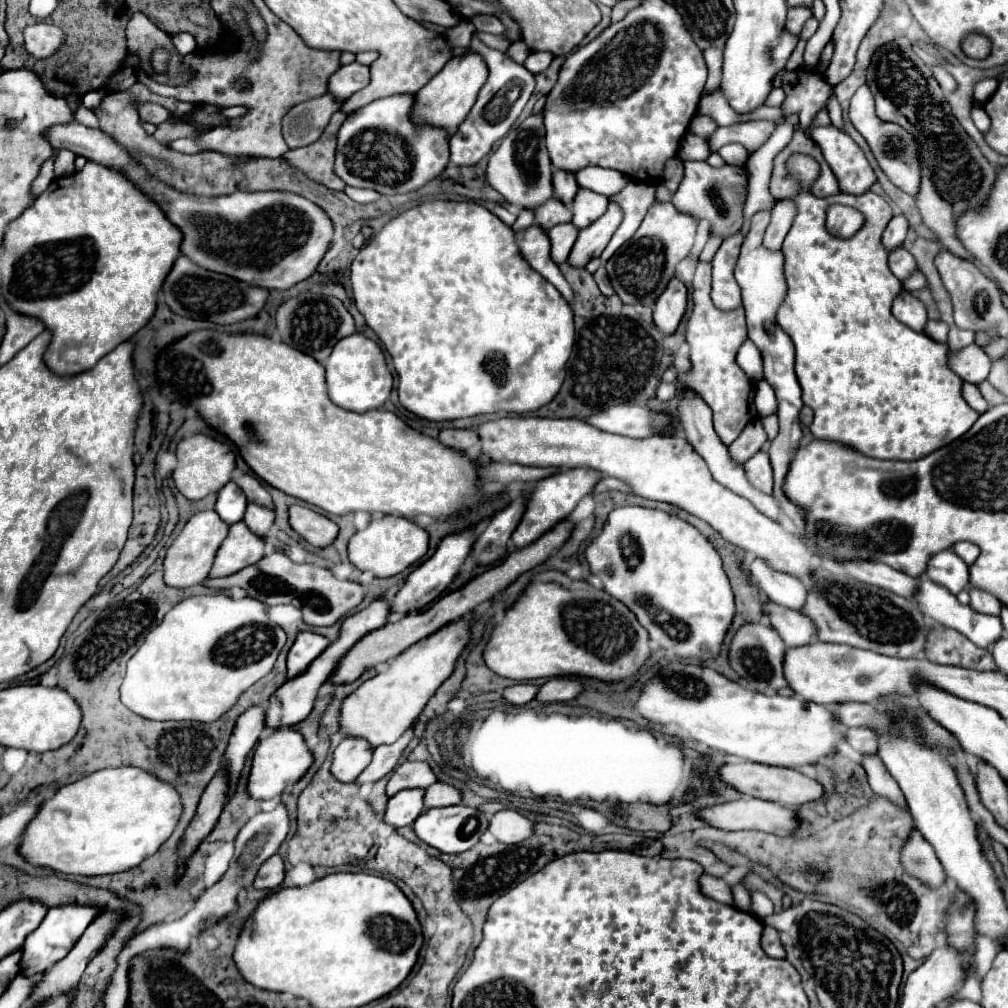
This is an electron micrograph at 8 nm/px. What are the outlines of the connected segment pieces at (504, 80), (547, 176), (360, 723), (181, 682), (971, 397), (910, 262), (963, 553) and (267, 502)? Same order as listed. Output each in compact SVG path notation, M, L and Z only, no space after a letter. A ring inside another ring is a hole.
M472 46L472 50L478 50L482 54L484 62L488 64L490 76L482 90L478 92L478 100L474 108L470 110L468 118L460 124L456 136L450 140L450 162L456 166L472 166L478 164L490 150L492 144L502 140L506 132L512 128L514 120L520 116L522 108L526 106L532 90L534 90L534 76L524 68L514 62L510 62L502 52L492 50L488 46Z
M542 114L528 116L516 130L510 130L508 136L502 140L498 150L490 156L486 178L490 186L502 194L508 204L518 208L536 210L546 200L554 196L552 190L552 176L554 166L548 158L546 144L544 144L544 128L542 128Z
M462 618L446 628L440 628L434 636L428 636L402 652L386 672L360 684L342 702L340 730L350 738L366 740L372 750L382 744L394 744L414 724L438 686L452 674L456 658L470 640L470 624L472 620Z
M226 594L186 598L164 616L160 626L148 632L138 652L128 660L128 672L120 686L120 700L142 718L210 724L228 712L254 682L272 670L284 644L286 632L280 626L270 624L264 604L254 598L234 600Z
M964 382L964 384L962 384L962 396L964 396L964 400L966 400L976 412L984 414L984 412L988 410L988 402L982 398L982 394L980 394L980 390L978 390L976 384Z
M898 248L898 252L890 252L888 260L890 260L892 274L900 282L904 282L906 278L910 278L910 274L914 274L914 270L916 270L916 262L914 262L912 254L908 250L904 250L904 248Z
M958 542L958 544L952 546L952 550L954 550L968 566L974 564L974 560L976 560L978 554L980 554L980 548L978 548L976 544L972 544L972 542Z
M242 476L242 478L236 480L236 484L244 490L248 502L256 502L256 504L262 504L262 506L266 506L266 508L272 510L272 498L266 492L266 488L260 484L258 478L254 478L254 476Z

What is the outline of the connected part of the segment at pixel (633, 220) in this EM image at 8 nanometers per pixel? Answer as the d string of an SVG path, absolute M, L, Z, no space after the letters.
M630 180L624 190L620 190L616 196L610 196L610 202L612 200L622 208L624 218L622 218L622 224L618 226L618 230L614 232L612 240L600 254L602 262L606 262L626 240L630 240L630 236L634 236L634 232L638 230L640 222L644 220L648 208L656 202L656 188L652 184L642 184L642 182Z

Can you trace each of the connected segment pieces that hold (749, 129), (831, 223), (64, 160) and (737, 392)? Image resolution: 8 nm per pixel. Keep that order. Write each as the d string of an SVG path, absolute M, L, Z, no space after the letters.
M754 120L744 124L718 127L708 137L708 146L714 153L727 143L740 142L748 152L754 152L770 138L772 130L774 130L774 122L768 122L768 120Z
M832 204L826 210L826 228L834 236L849 238L858 231L858 228L862 228L862 224L864 224L864 216L850 206Z
M60 150L58 156L56 156L56 162L54 162L54 174L56 176L66 176L66 174L72 174L74 172L74 154L68 152L68 150Z
M700 262L694 274L694 310L686 324L686 342L690 346L690 370L684 372L680 388L690 390L712 408L714 412L714 430L720 440L728 446L742 432L748 420L754 420L754 384L736 364L736 352L746 340L746 320L744 310L734 312L718 310L710 300L710 264Z

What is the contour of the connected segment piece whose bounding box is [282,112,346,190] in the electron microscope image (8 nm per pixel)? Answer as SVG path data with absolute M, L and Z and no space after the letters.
M334 112L324 134L310 146L298 148L298 150L288 150L282 154L288 166L300 170L310 178L310 174L322 174L320 182L330 188L330 190L344 190L344 182L334 176L334 152L336 152L336 134L342 122L346 120L346 114Z

